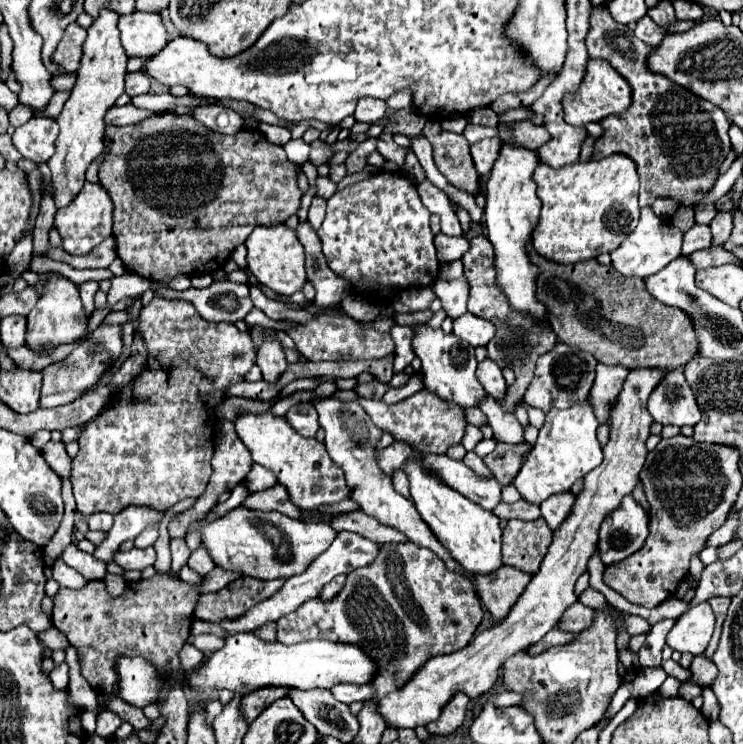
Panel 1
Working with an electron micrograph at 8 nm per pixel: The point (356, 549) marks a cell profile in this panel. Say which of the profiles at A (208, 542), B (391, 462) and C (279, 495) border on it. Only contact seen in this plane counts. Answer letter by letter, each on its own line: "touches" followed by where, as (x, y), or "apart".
A: touches (314, 558)
B: apart
C: apart

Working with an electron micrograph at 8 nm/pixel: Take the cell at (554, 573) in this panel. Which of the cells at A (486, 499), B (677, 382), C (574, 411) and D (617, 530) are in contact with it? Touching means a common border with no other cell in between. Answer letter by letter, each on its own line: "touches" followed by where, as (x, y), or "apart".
A: apart
B: touches (648, 398)
C: touches (598, 464)
D: touches (606, 516)

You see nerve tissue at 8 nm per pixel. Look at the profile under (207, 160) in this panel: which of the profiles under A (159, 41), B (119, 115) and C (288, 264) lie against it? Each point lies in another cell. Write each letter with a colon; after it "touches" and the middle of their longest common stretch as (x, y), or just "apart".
A: apart
B: touches (131, 123)
C: touches (264, 225)

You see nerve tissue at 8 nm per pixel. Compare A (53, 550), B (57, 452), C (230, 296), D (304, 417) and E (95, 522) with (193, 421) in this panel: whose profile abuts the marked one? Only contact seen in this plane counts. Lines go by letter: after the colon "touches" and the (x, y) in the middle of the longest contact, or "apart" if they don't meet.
A: touches (73, 497)
B: touches (71, 468)
C: touches (196, 309)
D: apart
E: touches (99, 511)

